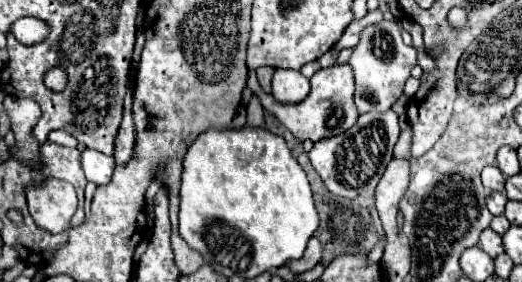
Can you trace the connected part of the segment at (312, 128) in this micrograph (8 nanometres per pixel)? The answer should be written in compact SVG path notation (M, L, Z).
M333 65L327 69L319 69L313 77L311 77L311 93L305 101L297 103L297 105L281 105L273 99L273 95L267 95L259 83L257 78L253 77L255 71L250 70L248 74L247 86L253 93L259 95L261 105L275 113L275 117L299 139L311 139L313 143L319 139L327 139L327 137L335 137L341 135L343 131L351 129L357 123L357 109L353 103L353 71L349 65Z

